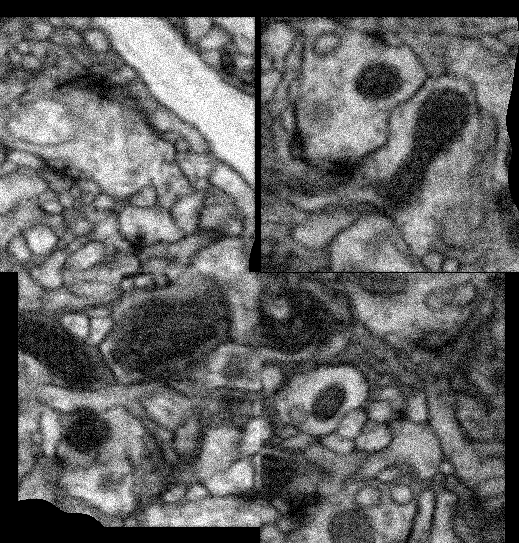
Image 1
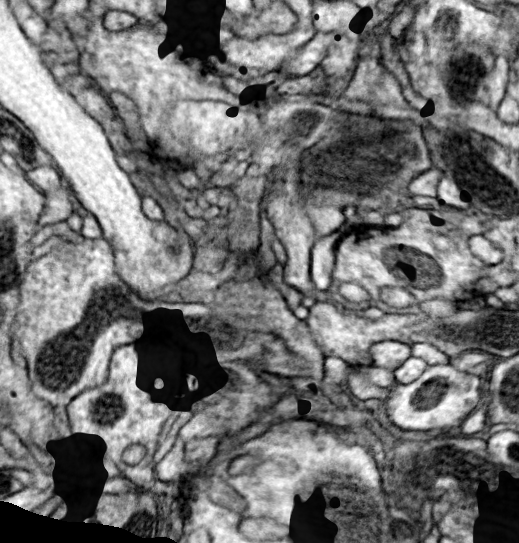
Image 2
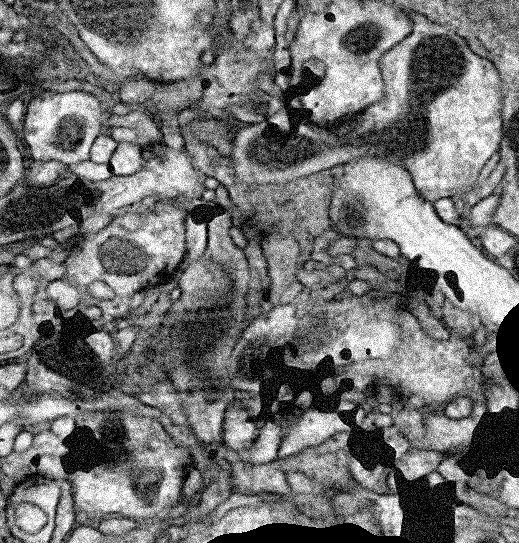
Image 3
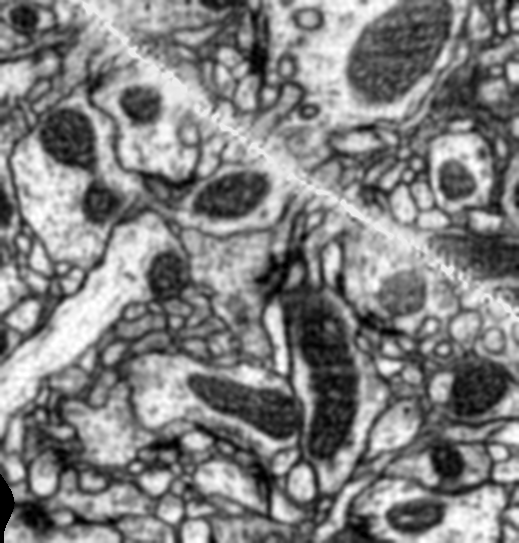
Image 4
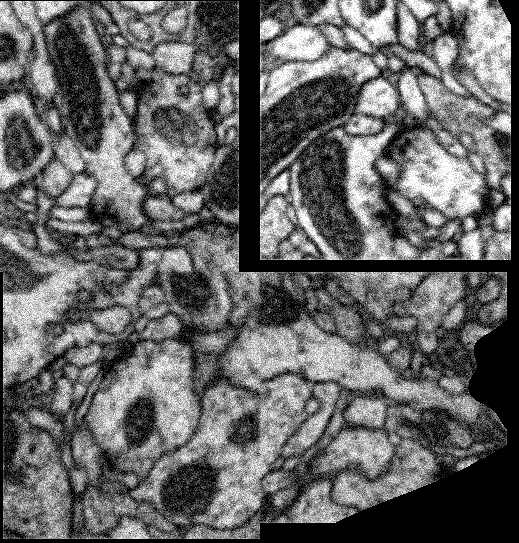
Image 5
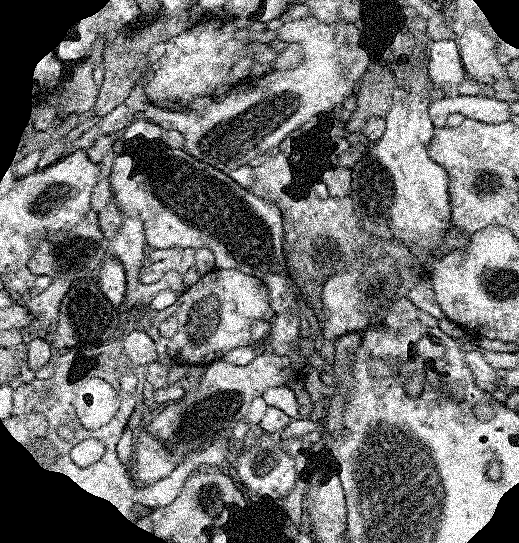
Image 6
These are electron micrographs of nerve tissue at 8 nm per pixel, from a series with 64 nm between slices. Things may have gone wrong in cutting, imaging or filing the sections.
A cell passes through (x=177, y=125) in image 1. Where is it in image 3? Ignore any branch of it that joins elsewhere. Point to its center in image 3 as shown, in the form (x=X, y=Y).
(x=464, y=322)

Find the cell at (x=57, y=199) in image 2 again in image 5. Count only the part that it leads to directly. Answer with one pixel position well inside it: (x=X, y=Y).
(x=337, y=421)

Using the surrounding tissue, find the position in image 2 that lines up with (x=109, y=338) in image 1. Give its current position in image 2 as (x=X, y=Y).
(x=417, y=172)

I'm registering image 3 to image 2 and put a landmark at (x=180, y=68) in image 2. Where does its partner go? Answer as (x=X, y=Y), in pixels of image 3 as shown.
(x=396, y=381)

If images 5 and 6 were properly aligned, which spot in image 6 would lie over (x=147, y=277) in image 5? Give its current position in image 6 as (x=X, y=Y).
(x=378, y=337)

